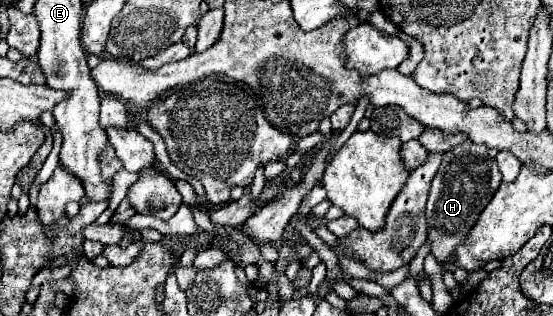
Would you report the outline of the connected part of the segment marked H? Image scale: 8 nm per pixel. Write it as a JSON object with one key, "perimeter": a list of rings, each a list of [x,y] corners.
{"perimeter":[[[466,140],[464,144],[458,144],[456,148],[444,152],[442,164],[432,178],[426,206],[428,238],[432,240],[432,254],[438,258],[438,262],[448,260],[448,256],[452,256],[452,248],[456,248],[456,244],[468,236],[468,228],[472,228],[476,216],[480,216],[484,204],[492,200],[500,182],[502,180],[496,168],[496,160],[490,158],[486,146]]]}

